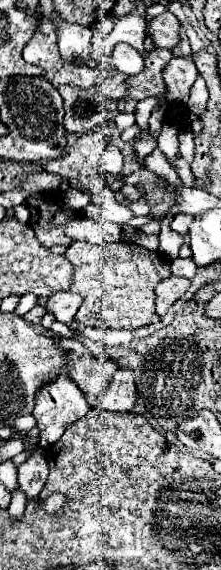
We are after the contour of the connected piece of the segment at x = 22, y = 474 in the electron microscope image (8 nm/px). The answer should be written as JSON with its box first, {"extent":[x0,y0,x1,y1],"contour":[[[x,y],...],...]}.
{"extent":[18,450,48,500],"contour":[[[36,450],[20,468],[18,468],[18,488],[26,494],[26,500],[36,500],[44,488],[48,476],[48,460],[44,450]]]}

